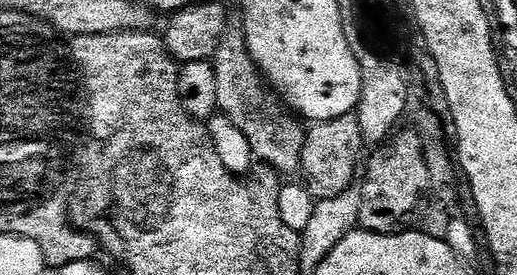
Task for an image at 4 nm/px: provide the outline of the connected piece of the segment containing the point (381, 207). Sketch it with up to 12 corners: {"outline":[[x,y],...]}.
{"outline":[[415,134],[367,156],[359,226],[390,235],[430,188]]}

